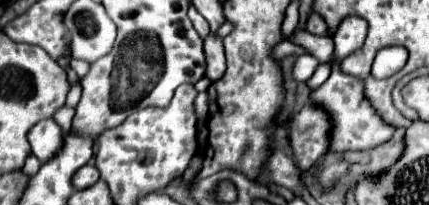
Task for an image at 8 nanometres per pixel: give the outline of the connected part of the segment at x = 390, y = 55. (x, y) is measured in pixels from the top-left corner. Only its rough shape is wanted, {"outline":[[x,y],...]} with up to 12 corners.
{"outline":[[406,47],[378,51],[371,75],[388,79],[408,61]]}

